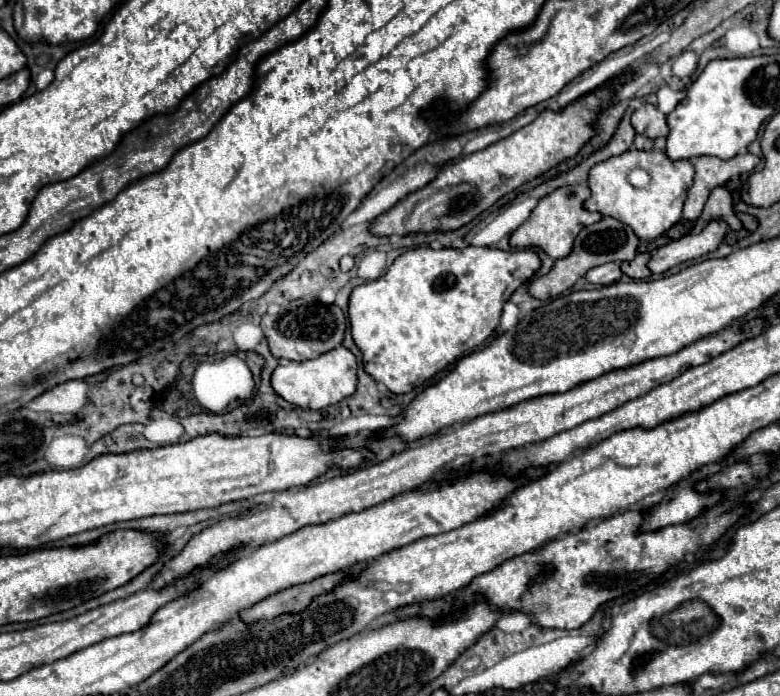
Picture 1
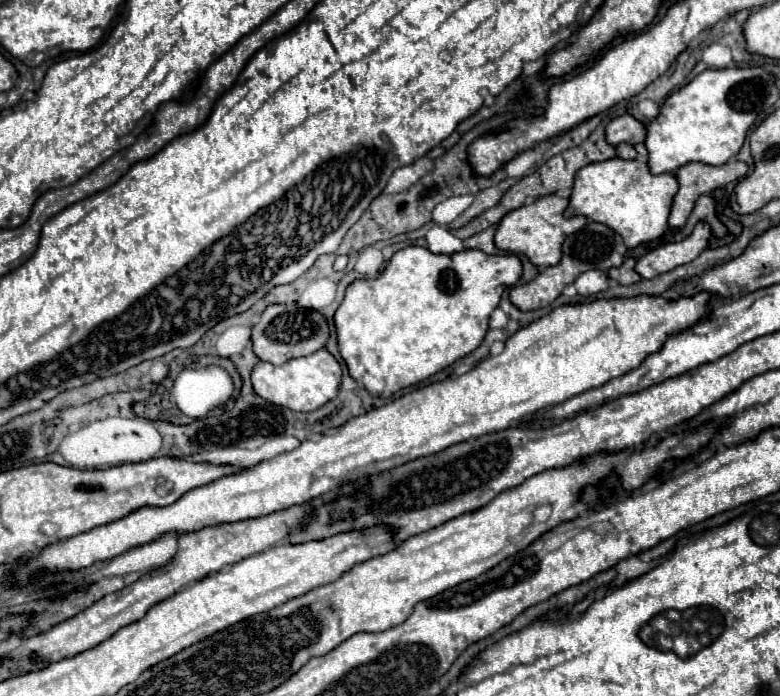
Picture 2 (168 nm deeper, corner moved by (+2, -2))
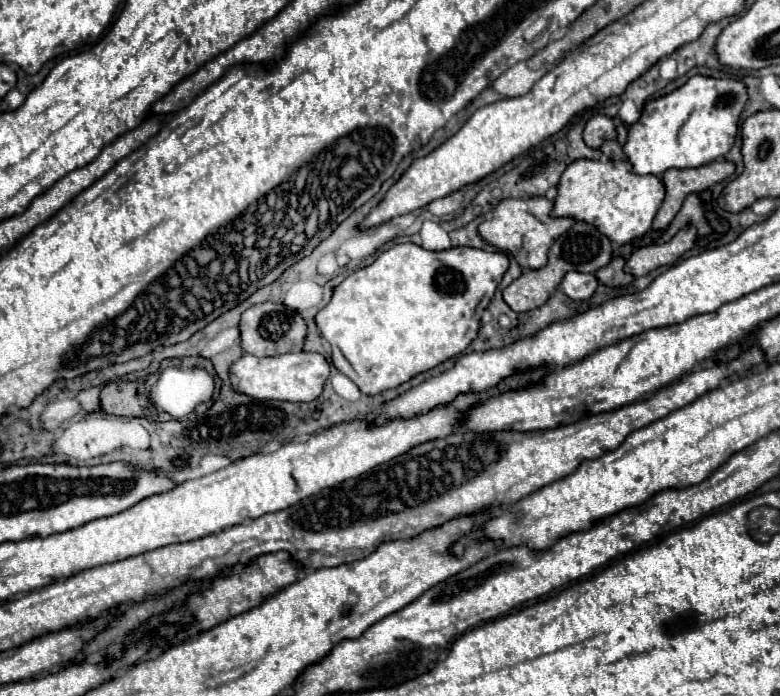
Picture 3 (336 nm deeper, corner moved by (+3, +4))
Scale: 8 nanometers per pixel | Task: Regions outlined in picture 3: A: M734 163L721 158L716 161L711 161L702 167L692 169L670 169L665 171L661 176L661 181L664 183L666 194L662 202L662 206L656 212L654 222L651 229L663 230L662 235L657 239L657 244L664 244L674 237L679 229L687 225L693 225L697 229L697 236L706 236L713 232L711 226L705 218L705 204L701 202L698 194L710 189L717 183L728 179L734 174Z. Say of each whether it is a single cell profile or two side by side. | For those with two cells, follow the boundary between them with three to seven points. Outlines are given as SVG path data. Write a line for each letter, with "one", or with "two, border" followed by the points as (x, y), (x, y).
A: two, border (697, 195), (690, 193), (684, 199), (679, 211), (664, 230)

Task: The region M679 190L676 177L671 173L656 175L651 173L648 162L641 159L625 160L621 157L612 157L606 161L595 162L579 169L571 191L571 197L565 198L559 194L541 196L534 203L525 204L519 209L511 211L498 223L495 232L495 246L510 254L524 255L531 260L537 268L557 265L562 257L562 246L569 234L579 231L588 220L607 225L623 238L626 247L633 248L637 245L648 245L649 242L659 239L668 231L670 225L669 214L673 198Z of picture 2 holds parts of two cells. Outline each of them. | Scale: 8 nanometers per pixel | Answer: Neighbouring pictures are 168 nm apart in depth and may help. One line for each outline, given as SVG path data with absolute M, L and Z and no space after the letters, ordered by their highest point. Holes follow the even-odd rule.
M616 156L579 169L564 215L582 216L607 225L619 233L628 248L648 245L670 228L669 214L677 190L679 185L674 174L656 175L651 173L646 160L625 160Z
M550 194L541 196L534 203L525 204L511 211L498 223L495 232L495 246L510 254L524 255L537 268L557 265L562 257L562 246L569 234L579 231L588 220L582 216L567 217L564 215L569 198Z

